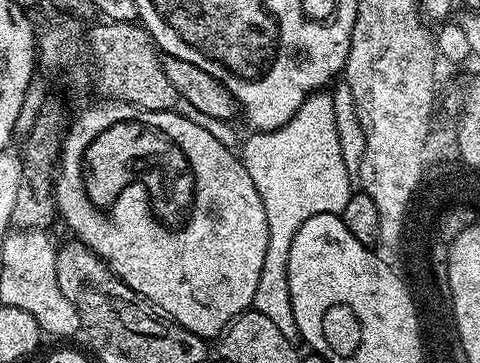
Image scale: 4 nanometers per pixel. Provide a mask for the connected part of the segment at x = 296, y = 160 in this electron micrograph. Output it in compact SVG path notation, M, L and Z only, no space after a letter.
M317 90L304 99L302 106L280 128L269 132L259 130L244 144L242 159L246 174L250 174L250 182L254 182L254 190L258 190L258 198L262 198L262 210L266 210L266 259L262 262L262 274L258 274L258 290L252 299L255 311L266 314L274 326L278 326L287 340L300 340L298 322L294 322L294 306L290 306L290 286L288 285L288 259L290 258L290 242L294 242L294 234L314 214L334 212L343 213L346 202L350 202L354 191L354 178L346 170L346 162L342 158L342 142L338 138L336 119L334 118L334 102L332 92Z

